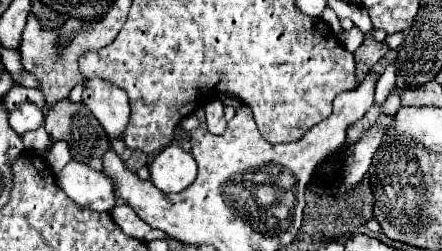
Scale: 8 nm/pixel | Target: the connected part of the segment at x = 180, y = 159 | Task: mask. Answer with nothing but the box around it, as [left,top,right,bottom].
[149,146,197,193]

